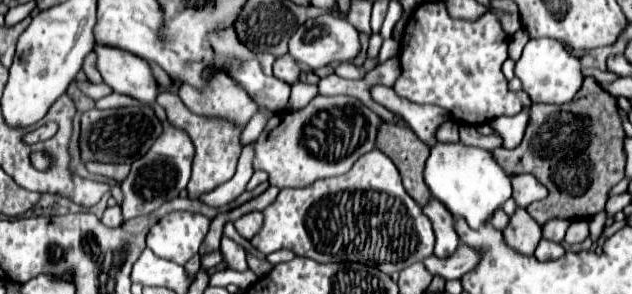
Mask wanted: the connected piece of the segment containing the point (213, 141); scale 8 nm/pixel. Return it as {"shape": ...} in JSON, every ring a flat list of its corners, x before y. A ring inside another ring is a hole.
{"shape":[[159,94,157,104,161,104,167,112,167,120,171,124,177,124,177,128,183,128,193,144,195,144,195,160,193,160,193,176,187,184,189,198,199,198,205,192,211,192,213,188,221,186,223,182,233,178,239,154,241,154,241,132,243,128,237,128,237,124,229,124,229,120,205,120,205,116,191,114,185,104,181,104,179,96,173,94]]}

